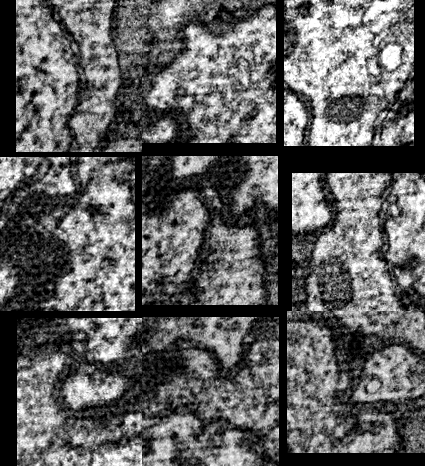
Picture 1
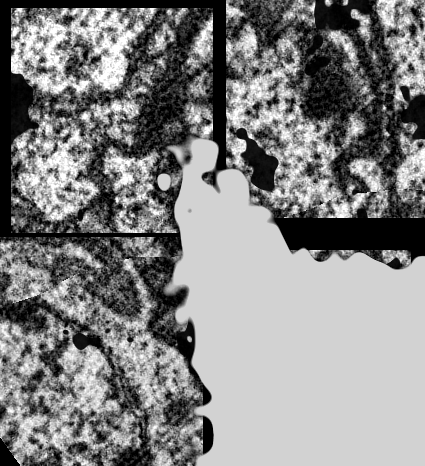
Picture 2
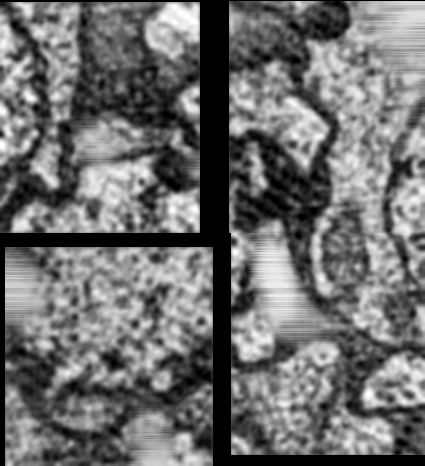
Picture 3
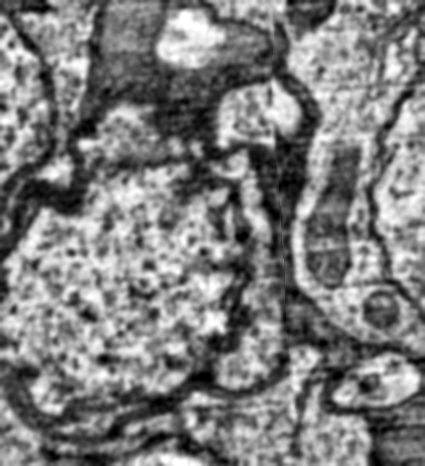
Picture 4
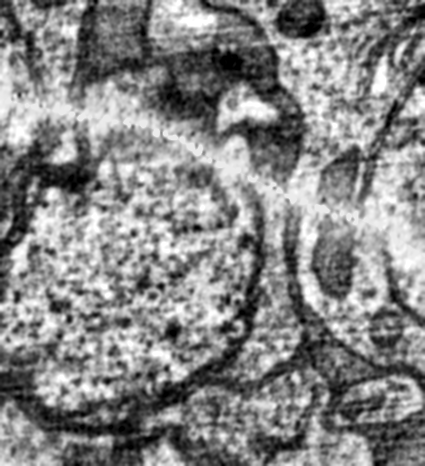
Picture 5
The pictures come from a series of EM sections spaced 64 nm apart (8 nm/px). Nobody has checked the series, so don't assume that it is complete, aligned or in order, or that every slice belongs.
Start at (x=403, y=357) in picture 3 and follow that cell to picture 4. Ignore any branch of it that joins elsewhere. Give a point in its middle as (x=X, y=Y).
(x=386, y=380)

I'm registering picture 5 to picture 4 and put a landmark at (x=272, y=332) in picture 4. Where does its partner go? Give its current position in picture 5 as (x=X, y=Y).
(x=279, y=321)

